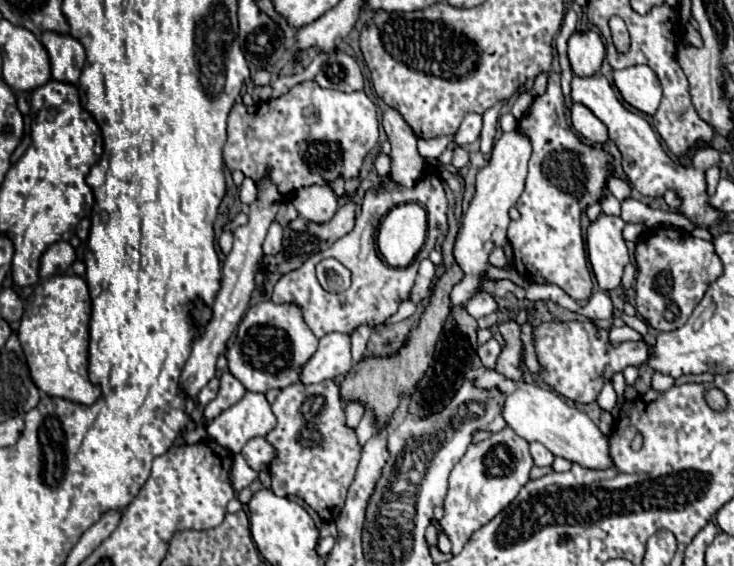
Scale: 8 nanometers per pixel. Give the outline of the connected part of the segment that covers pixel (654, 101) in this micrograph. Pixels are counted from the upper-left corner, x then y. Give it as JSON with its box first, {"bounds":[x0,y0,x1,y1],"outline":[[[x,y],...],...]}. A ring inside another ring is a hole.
{"bounds":[614,66,662,114],"outline":[[[630,66],[614,72],[614,84],[630,106],[644,114],[654,114],[662,100],[658,76],[648,66]]]}

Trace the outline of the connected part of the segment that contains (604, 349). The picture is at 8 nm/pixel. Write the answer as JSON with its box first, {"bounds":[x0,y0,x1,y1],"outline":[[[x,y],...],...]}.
{"bounds":[532,320,644,404],"outline":[[[592,320],[542,322],[534,326],[532,334],[534,334],[534,348],[540,366],[538,376],[560,396],[576,404],[594,402],[602,386],[610,382],[614,374],[622,372],[630,364],[636,364],[636,356],[640,356],[644,348],[642,342],[622,342],[614,346],[608,338],[608,330],[598,328]]]}

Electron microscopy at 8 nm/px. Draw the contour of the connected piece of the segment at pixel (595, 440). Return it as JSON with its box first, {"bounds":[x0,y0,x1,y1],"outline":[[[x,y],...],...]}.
{"bounds":[464,366,612,468],"outline":[[[484,366],[470,368],[464,374],[464,380],[474,382],[474,386],[480,390],[500,390],[504,394],[502,416],[506,424],[524,440],[528,442],[538,440],[554,456],[562,456],[586,468],[608,468],[612,464],[608,456],[608,438],[598,430],[598,426],[586,414],[582,414],[574,406],[568,406],[556,392],[524,380],[506,378],[504,374]]]}

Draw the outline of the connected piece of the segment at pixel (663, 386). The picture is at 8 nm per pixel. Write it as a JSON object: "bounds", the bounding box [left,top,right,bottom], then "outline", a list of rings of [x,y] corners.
{"bounds":[652,372,674,390],"outline":[[[654,372],[652,376],[652,388],[654,390],[668,390],[674,386],[674,378],[668,376],[668,374],[662,374],[662,372]]]}

